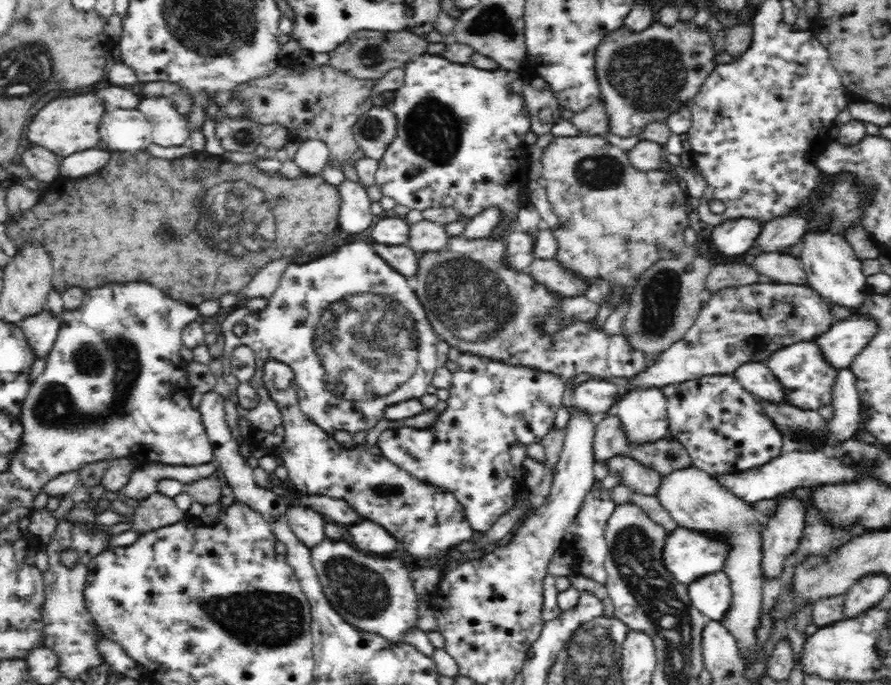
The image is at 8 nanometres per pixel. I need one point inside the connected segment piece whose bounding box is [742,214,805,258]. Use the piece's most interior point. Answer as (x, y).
(773, 237)

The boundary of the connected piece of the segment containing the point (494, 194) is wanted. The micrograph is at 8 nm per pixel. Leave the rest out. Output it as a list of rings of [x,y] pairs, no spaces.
[[[424,54],[404,66],[405,78],[403,84],[396,90],[396,100],[390,104],[388,108],[395,114],[395,121],[397,128],[393,139],[385,148],[384,154],[378,161],[378,168],[374,174],[374,184],[380,189],[382,195],[393,198],[397,204],[403,204],[410,209],[417,208],[419,210],[438,208],[443,209],[448,205],[456,205],[463,216],[474,217],[479,214],[486,206],[492,204],[497,205],[502,211],[502,215],[510,214],[516,217],[516,212],[519,208],[518,192],[520,192],[520,184],[526,181],[518,181],[520,172],[525,173],[525,167],[528,165],[525,160],[525,154],[519,152],[520,146],[523,146],[521,136],[529,131],[529,122],[527,117],[527,110],[525,109],[525,102],[521,95],[521,86],[523,80],[519,72],[512,69],[500,70],[500,72],[490,72],[490,70],[480,70],[468,63],[450,62],[442,56],[434,56],[434,54]]]

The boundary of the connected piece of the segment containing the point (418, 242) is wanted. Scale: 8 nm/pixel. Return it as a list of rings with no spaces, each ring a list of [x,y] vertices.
[[[422,218],[409,226],[409,241],[413,250],[419,254],[422,251],[440,250],[449,239],[446,232],[446,222],[443,219],[432,220]]]

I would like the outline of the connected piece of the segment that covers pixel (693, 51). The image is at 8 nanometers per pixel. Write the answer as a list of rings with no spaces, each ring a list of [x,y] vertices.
[[[676,19],[673,23],[652,21],[643,29],[632,29],[622,22],[621,25],[608,29],[594,50],[593,74],[599,84],[598,100],[603,104],[607,132],[630,138],[642,134],[652,122],[666,123],[675,112],[684,108],[699,93],[708,75],[716,68],[716,48],[714,34],[704,23],[692,19]]]

